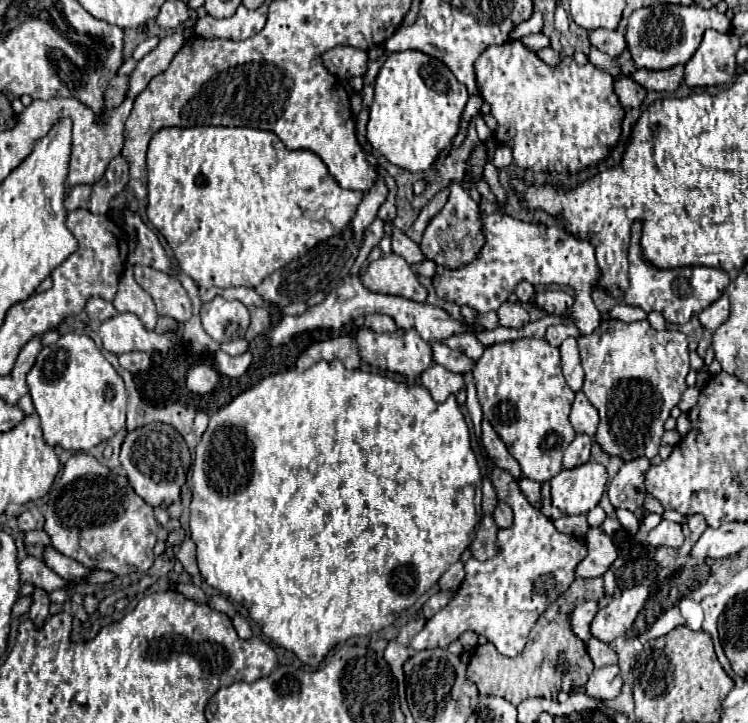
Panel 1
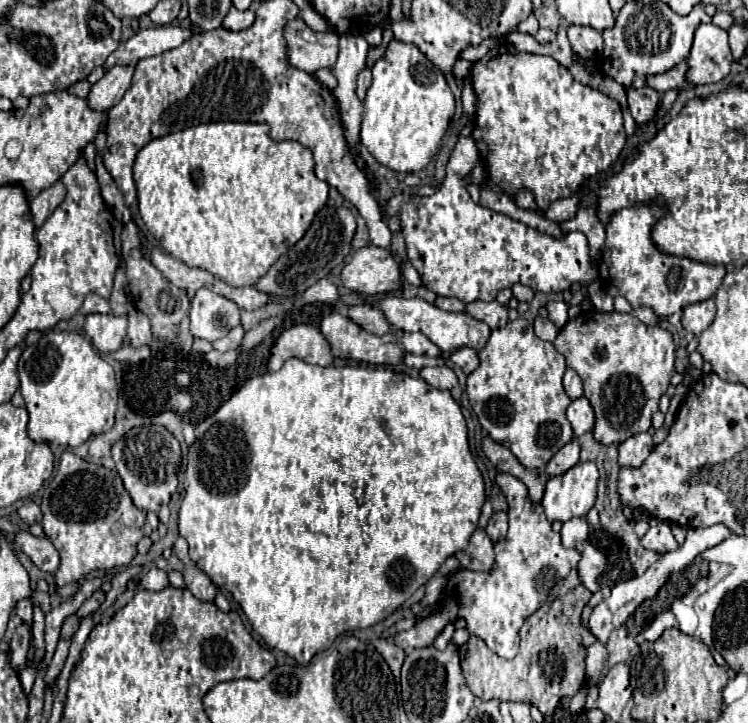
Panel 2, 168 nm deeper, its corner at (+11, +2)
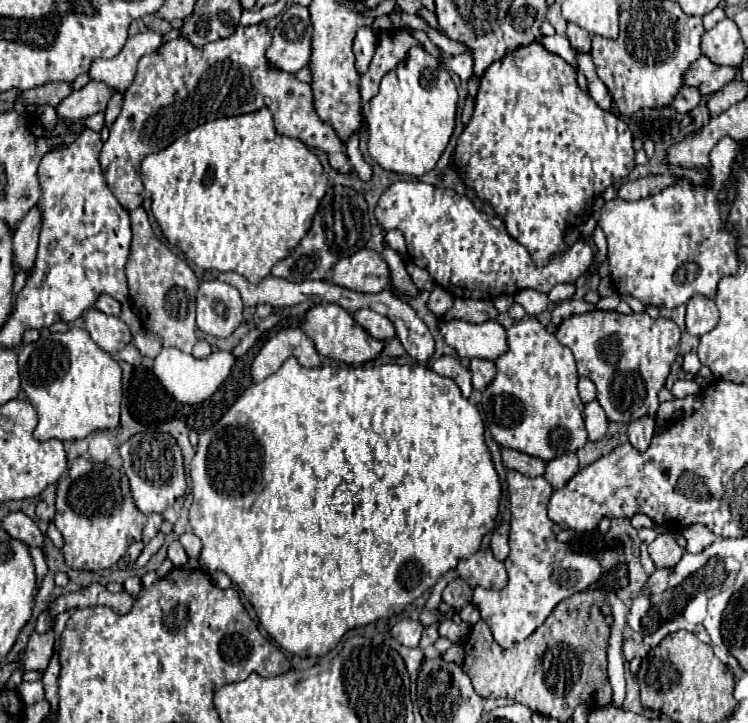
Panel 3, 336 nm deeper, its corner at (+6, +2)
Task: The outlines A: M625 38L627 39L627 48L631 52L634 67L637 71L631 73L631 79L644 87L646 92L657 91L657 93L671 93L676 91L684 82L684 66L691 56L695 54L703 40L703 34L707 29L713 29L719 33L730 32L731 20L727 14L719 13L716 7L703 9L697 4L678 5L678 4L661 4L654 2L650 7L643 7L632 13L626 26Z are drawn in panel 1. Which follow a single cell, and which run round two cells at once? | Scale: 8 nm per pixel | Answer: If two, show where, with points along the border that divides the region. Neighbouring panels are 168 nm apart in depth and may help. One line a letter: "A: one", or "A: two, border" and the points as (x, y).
A: two, border (684, 65), (677, 64), (658, 70), (642, 67), (637, 69)

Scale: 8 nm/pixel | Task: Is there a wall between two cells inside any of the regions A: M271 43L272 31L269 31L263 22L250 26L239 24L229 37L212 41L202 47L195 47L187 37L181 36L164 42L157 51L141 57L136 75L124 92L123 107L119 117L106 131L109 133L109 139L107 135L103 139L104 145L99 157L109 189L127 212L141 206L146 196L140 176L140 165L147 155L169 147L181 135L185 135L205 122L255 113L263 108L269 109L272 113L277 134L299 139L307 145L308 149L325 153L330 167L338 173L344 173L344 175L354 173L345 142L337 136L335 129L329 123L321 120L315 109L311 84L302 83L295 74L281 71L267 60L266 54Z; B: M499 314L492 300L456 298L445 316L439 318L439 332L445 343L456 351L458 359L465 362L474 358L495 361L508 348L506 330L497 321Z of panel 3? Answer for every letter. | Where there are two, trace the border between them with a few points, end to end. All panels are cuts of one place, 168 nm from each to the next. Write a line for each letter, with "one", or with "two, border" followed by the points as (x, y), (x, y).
A: one
B: two, border (443, 316), (447, 318), (461, 318), (469, 322), (496, 321)

